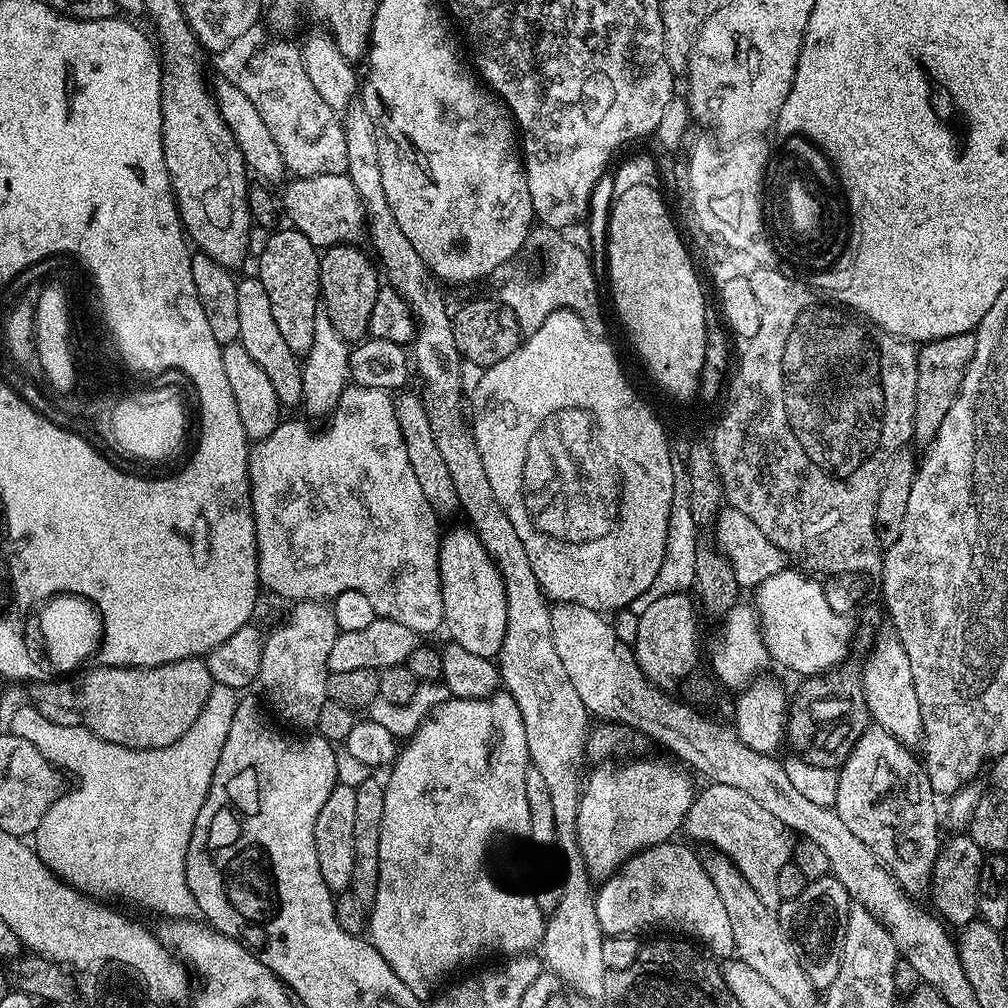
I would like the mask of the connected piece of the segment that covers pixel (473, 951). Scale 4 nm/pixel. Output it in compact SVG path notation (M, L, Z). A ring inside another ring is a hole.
M497 690L480 700L449 698L433 709L428 719L420 723L416 733L407 737L405 744L408 745L405 748L403 745L392 761L392 773L384 784L385 810L382 813L381 837L378 841L380 880L376 887L376 897L370 906L370 919L366 928L369 933L372 931L372 944L378 954L386 958L390 970L394 970L394 974L398 974L398 978L402 978L402 982L410 986L418 999L427 1001L459 964L464 964L483 952L501 952L501 957L511 958L539 949L540 939L544 936L546 914L538 906L535 891L524 885L524 872L516 865L524 843L527 845L530 840L530 802L526 802L526 774L530 761L526 746L526 726L522 726L522 710L518 710L515 698L506 690Z

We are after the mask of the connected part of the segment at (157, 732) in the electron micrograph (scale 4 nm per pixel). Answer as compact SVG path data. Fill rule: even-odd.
M200 658L153 668L95 667L71 678L33 683L31 703L50 722L85 728L106 742L127 748L165 748L178 742L202 714L214 683L207 663Z

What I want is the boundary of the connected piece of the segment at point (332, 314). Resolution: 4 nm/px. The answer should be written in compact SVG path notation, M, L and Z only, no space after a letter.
M349 242L335 244L333 248L325 248L320 252L322 304L330 322L334 322L334 330L338 330L338 334L342 334L342 338L349 342L359 342L369 335L370 314L374 314L374 301L378 299L378 290L382 286L382 276L373 257L356 247L360 246Z

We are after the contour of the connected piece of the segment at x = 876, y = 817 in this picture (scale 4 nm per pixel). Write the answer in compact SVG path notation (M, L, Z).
M869 726L862 734L862 738L858 738L858 742L854 746L854 750L850 754L850 758L846 758L846 762L838 769L838 798L834 805L838 818L842 818L842 822L846 822L851 832L858 838L862 838L862 842L866 842L866 846L870 846L870 850L874 850L874 854L882 861L891 872L893 878L901 885L901 887L912 898L918 897L919 892L927 893L932 882L932 871L934 870L934 862L938 858L942 847L942 839L940 840L940 820L942 824L942 816L936 813L937 793L933 792L930 786L930 778L924 773L923 763L915 756L913 749L907 744L898 742L898 738L894 738L894 734L890 734L882 728Z

